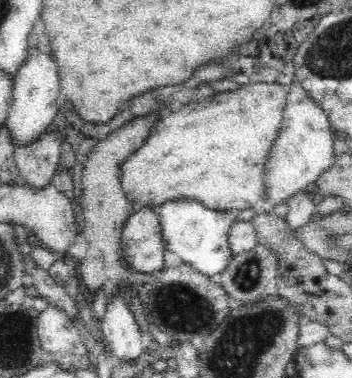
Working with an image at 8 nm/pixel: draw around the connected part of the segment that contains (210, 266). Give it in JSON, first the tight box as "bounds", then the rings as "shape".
{"bounds":[160,200,238,276],"shape":[[[172,200],[160,204],[160,223],[165,249],[174,252],[186,265],[193,266],[204,276],[214,276],[222,272],[233,259],[228,242],[232,223],[238,220],[236,211],[210,211],[197,200]]]}

